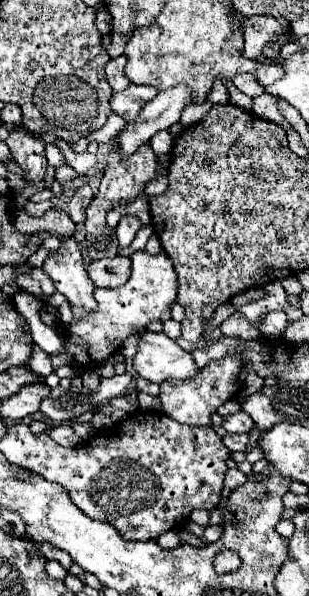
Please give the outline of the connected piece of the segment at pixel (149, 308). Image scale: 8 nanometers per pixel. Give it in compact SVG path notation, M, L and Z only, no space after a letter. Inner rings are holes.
M147 251L133 253L133 273L119 289L95 289L97 311L73 307L73 321L63 325L63 349L51 355L53 369L61 365L79 365L83 369L101 367L109 355L121 349L121 343L131 335L131 329L145 329L151 321L171 319L171 305L177 297L177 273L167 253L149 255Z

